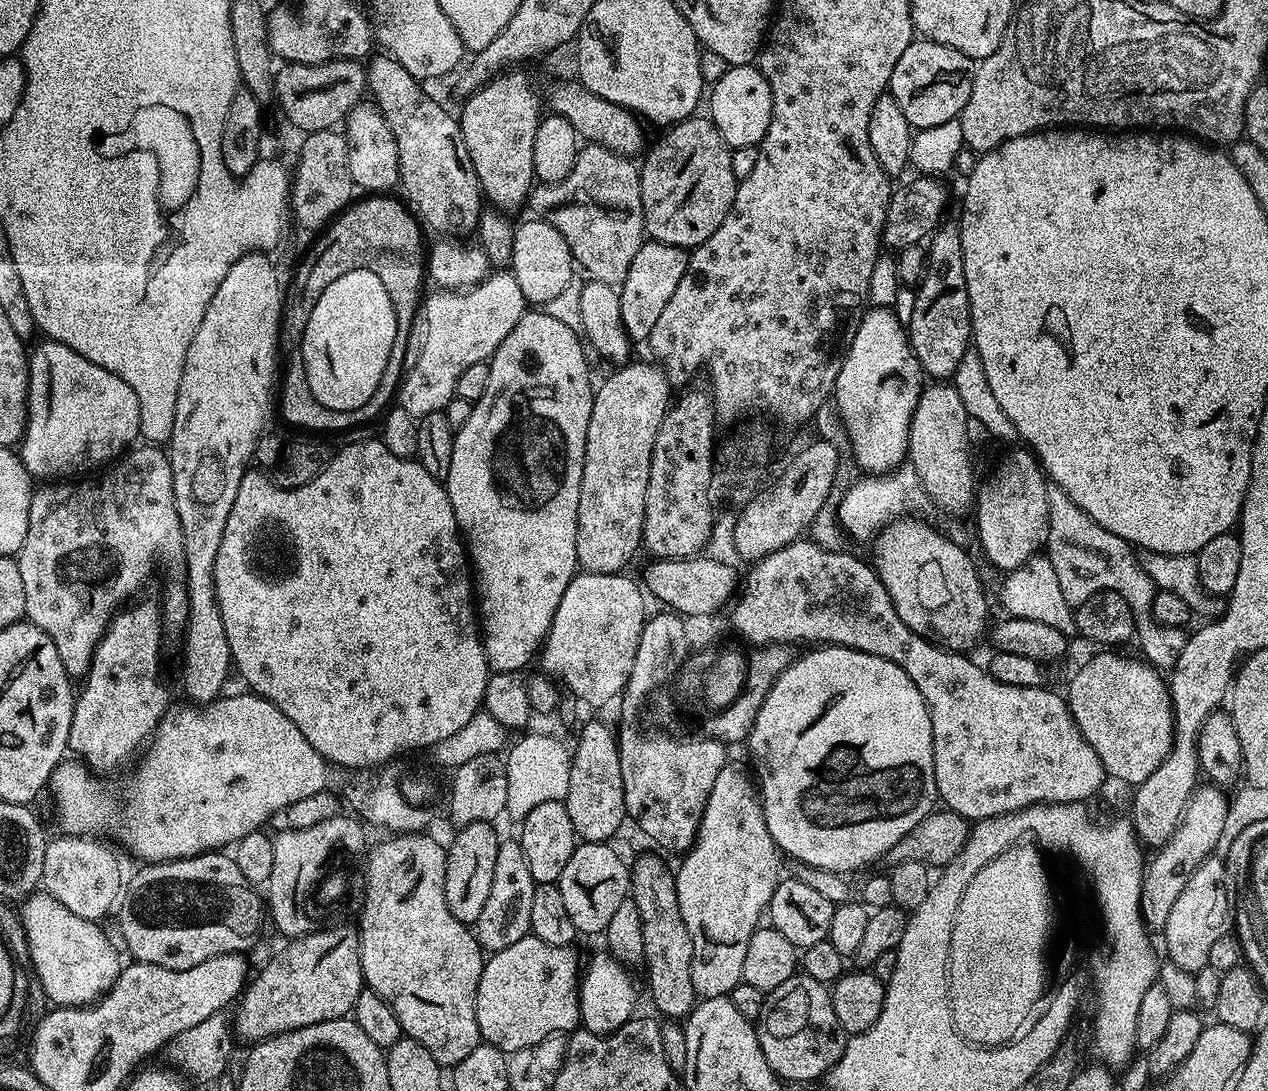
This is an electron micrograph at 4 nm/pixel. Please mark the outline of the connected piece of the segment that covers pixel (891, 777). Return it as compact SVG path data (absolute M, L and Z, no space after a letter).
M841 644L816 646L813 652L805 656L797 655L787 670L777 678L774 686L766 694L760 712L746 741L746 747L752 751L756 759L756 772L758 777L758 791L764 805L766 826L770 830L772 840L777 849L785 857L793 856L801 865L821 868L822 870L851 874L867 864L872 864L876 859L887 857L890 849L900 841L922 818L926 818L933 811L937 803L938 793L936 779L934 778L934 750L932 749L932 723L926 702L914 686L914 682L894 662L881 656L859 652L853 648L844 648Z

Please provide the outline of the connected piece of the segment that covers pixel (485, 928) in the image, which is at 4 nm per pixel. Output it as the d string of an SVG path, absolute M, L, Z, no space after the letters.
M505 839L498 850L498 862L494 862L494 882L490 882L490 898L482 906L474 931L480 947L491 954L506 946L514 946L530 932L530 909L534 907L534 890L537 882L532 876L528 859L519 839Z

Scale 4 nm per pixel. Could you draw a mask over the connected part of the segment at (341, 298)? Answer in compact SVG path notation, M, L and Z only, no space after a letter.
M359 268L334 278L310 310L304 338L298 344L313 398L322 406L343 412L362 406L382 382L395 337L394 306L376 272Z

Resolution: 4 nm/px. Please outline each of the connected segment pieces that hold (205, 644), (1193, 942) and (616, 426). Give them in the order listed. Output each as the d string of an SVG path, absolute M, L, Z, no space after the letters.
M263 251L247 252L245 256L238 258L238 262L234 262L234 266L230 266L230 270L226 274L226 278L222 278L222 286L218 286L218 290L214 290L214 298L210 298L210 306L206 306L206 314L202 318L202 326L198 326L198 334L194 334L194 342L190 342L190 350L186 350L186 362L182 370L182 382L178 390L178 406L176 407L176 417L174 418L174 430L172 431L172 439L170 441L170 459L172 462L172 473L174 474L174 492L176 494L176 505L178 506L178 514L182 522L182 530L184 531L184 559L182 561L182 568L188 571L186 575L186 587L188 590L188 607L186 609L186 617L188 616L188 626L184 634L184 688L188 691L187 699L195 702L197 705L203 706L211 704L213 700L217 699L225 691L224 683L228 680L228 671L233 671L234 665L232 663L232 655L230 654L230 642L226 638L226 626L222 620L222 610L220 609L220 602L216 597L216 559L218 558L218 550L222 546L222 534L226 534L226 518L230 518L230 510L234 510L234 498L238 498L238 486L242 482L245 472L249 471L250 465L253 463L256 454L256 443L259 442L262 433L265 431L264 419L268 416L268 403L273 403L274 388L272 392L272 379L277 379L278 368L276 372L276 339L279 341L282 336L282 313L284 310L284 302L286 299L285 293L280 292L280 276L276 273L276 268L272 265L271 255L265 254Z
M1213 854L1194 870L1194 878L1186 882L1186 890L1178 894L1178 902L1170 910L1170 918L1166 918L1166 926L1162 930L1164 948L1168 951L1167 959L1179 968L1195 974L1198 970L1208 967L1210 949L1222 934L1232 932L1232 923L1238 912L1238 885L1230 874L1227 863Z
M633 359L631 362L621 363L604 381L599 381L592 398L592 409L590 410L590 426L586 430L586 458L582 470L582 490L578 500L578 542L576 543L576 558L579 567L591 572L619 573L634 556L636 550L643 545L645 500L649 488L650 464L654 454L654 440L658 438L658 426L662 426L664 416L670 407L670 397L673 395L673 385L668 382L668 374L659 363L643 364L642 361Z

